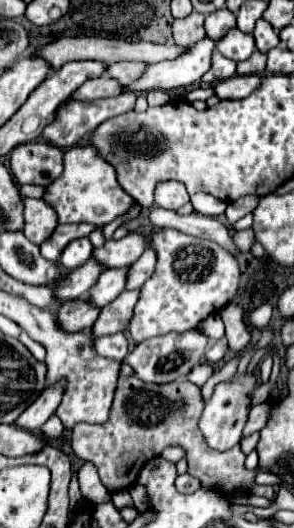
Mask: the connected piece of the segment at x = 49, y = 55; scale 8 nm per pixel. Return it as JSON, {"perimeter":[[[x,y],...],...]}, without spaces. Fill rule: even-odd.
{"perimeter":[[[59,37],[37,51],[33,51],[35,57],[43,57],[51,65],[51,73],[61,69],[65,63],[71,61],[85,61],[95,59],[103,63],[115,63],[115,61],[145,61],[145,63],[159,63],[165,59],[175,59],[183,49],[177,45],[153,45],[153,43],[127,43],[123,39],[103,39],[103,37]]]}

